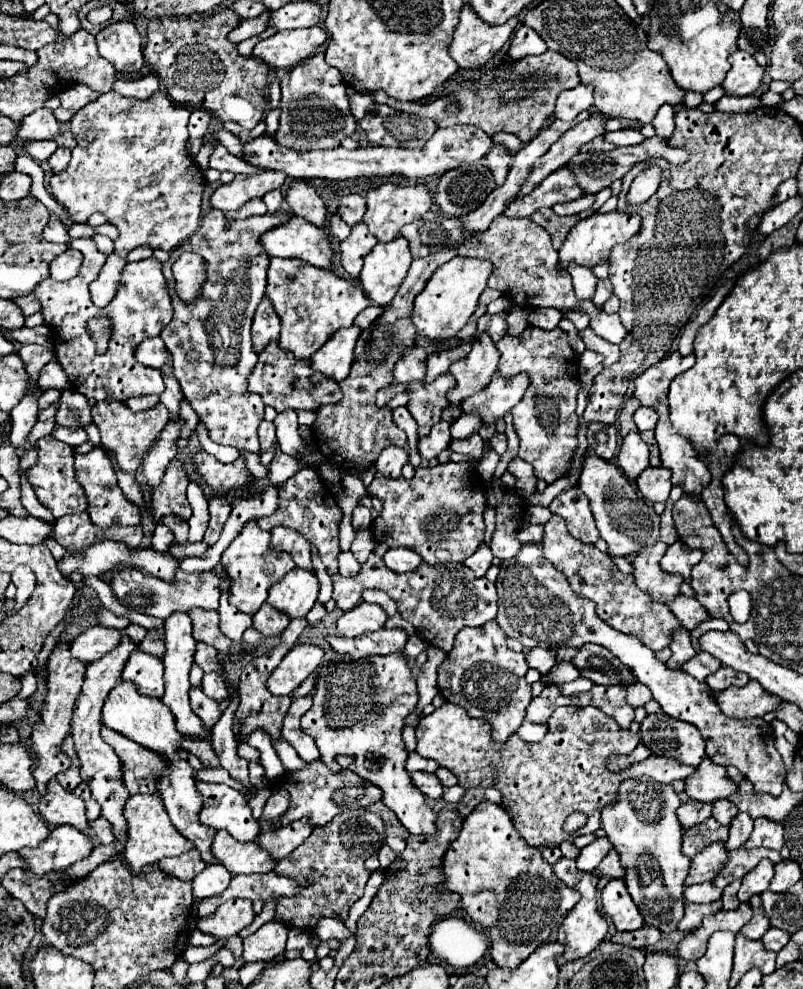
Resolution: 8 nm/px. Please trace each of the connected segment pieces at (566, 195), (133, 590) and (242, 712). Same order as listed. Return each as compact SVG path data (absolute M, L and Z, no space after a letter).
M559 169L559 171L553 171L547 179L543 179L543 183L539 183L539 187L535 187L535 191L513 199L507 205L507 209L503 211L503 215L529 217L543 207L553 207L555 203L573 201L581 195L583 195L583 191L575 183L573 173L569 169Z
M125 569L125 573L113 573L111 579L111 589L115 591L119 603L123 603L129 609L135 609L139 613L167 619L175 611L189 611L193 607L201 609L217 609L219 605L219 581L221 577L215 575L213 571L203 571L203 573L185 573L177 569L177 585L169 585L157 577L149 577L141 571L135 569Z
M305 617L293 619L293 621L289 623L289 627L287 627L287 629L283 631L283 635L281 635L281 637L283 637L281 645L277 645L273 651L269 651L269 657L253 657L253 659L245 665L245 669L243 669L243 673L241 673L241 679L239 679L239 687L237 687L237 693L239 693L239 697L241 697L241 703L239 703L239 709L235 711L235 723L233 723L235 735L243 735L243 737L237 737L239 741L243 741L245 735L249 735L249 733L251 733L253 729L257 729L257 727L265 729L273 739L281 737L281 723L283 723L283 717L285 717L285 713L287 713L287 709L289 709L291 699L289 699L289 697L275 697L275 695L269 695L269 691L267 691L267 687L265 687L265 679L271 675L271 671L273 671L275 665L283 659L283 655L295 645L299 633L301 633L305 627L307 627Z

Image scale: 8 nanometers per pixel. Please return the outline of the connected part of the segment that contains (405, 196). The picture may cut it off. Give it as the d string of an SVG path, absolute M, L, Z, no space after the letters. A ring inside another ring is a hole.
M393 183L381 185L377 189L371 189L367 193L367 213L365 213L365 225L369 227L371 235L377 237L377 241L393 241L401 227L407 223L413 223L421 219L431 207L431 195L425 185L415 185L415 187L399 187Z

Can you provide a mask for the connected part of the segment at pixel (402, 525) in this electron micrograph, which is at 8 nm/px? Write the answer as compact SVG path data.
M467 463L417 467L411 481L393 481L375 473L367 491L371 497L383 501L383 511L371 525L371 533L379 543L387 543L389 547L413 547L429 565L461 563L483 543L483 511L487 499L479 475Z

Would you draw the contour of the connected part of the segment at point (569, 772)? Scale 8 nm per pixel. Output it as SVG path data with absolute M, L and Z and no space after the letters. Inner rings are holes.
M443 703L431 715L421 717L415 727L417 753L447 767L459 777L459 785L465 789L499 785L503 805L509 809L511 817L515 817L517 831L531 847L559 845L561 841L573 841L579 835L599 829L601 809L615 799L619 783L627 777L651 775L651 779L659 783L673 783L685 781L695 773L695 767L663 757L649 757L643 763L611 773L607 769L607 759L613 753L629 755L640 738L619 729L617 723L595 707L557 707L547 725L547 735L539 743L527 743L519 739L519 735L511 735L507 743L497 743L491 739L491 725L487 721L469 717L459 705ZM575 811L585 813L589 823L573 833L565 833L563 823Z

